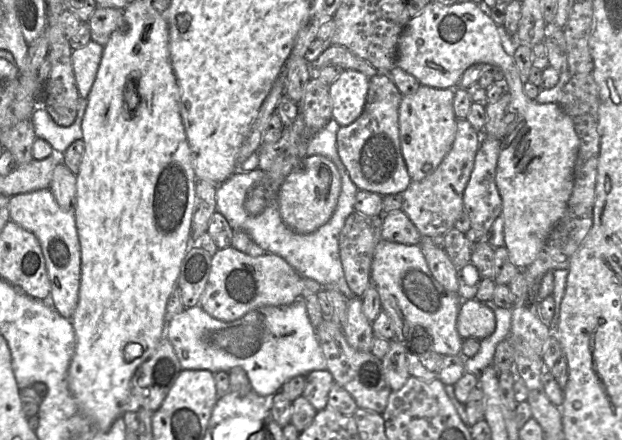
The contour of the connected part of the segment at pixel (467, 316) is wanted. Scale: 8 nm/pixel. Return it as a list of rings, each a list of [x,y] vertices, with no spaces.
[[[475,298],[464,300],[457,318],[457,331],[462,339],[482,340],[496,327],[495,314],[485,303]]]

